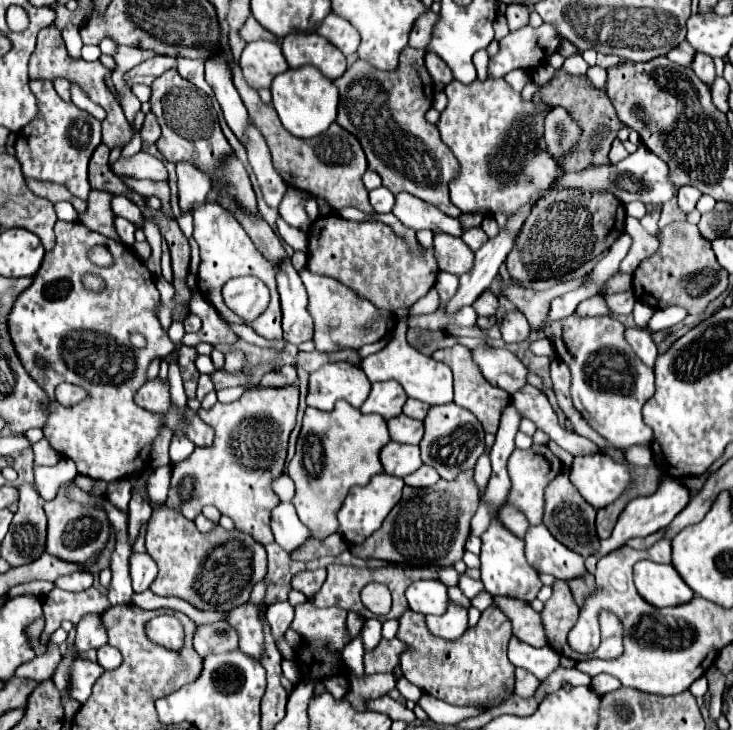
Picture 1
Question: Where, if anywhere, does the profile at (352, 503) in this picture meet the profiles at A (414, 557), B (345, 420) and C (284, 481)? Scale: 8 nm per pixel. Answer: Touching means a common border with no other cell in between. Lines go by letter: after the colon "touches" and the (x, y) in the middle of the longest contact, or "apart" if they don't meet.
A: touches (383, 520)
B: touches (347, 494)
C: apart

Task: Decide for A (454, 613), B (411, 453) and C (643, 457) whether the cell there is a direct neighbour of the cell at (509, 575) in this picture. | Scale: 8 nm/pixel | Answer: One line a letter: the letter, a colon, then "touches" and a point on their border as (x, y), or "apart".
A: apart
B: apart
C: apart

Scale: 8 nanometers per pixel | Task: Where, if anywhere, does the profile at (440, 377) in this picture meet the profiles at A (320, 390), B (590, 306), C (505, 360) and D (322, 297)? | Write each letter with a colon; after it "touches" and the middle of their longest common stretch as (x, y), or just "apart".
A: touches (364, 374)
B: apart
C: apart
D: touches (393, 326)

